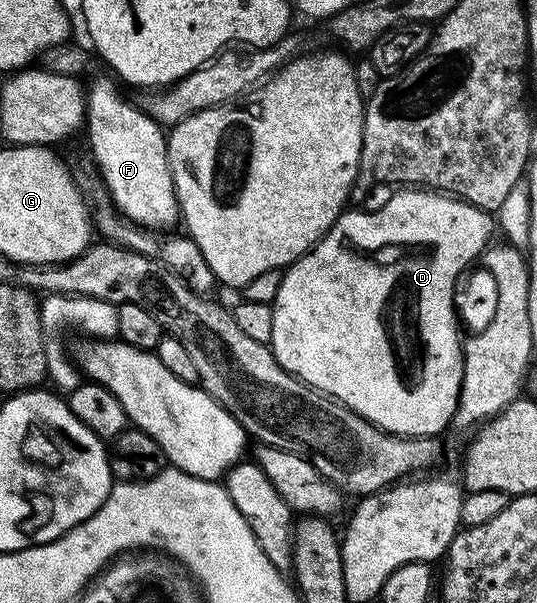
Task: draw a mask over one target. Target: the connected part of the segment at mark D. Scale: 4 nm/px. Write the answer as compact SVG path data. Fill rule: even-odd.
M404 187L393 193L396 194L373 213L341 212L328 232L304 256L283 270L284 278L278 287L278 295L271 304L274 311L274 335L270 348L276 362L287 373L339 401L377 429L395 433L397 437L436 437L444 428L453 424L463 383L464 347L462 334L460 335L462 329L458 324L456 305L453 301L458 278L473 264L471 261L475 257L477 260L489 247L492 227L494 231L494 217L493 214L460 200L459 197L445 195L440 191L423 187Z

